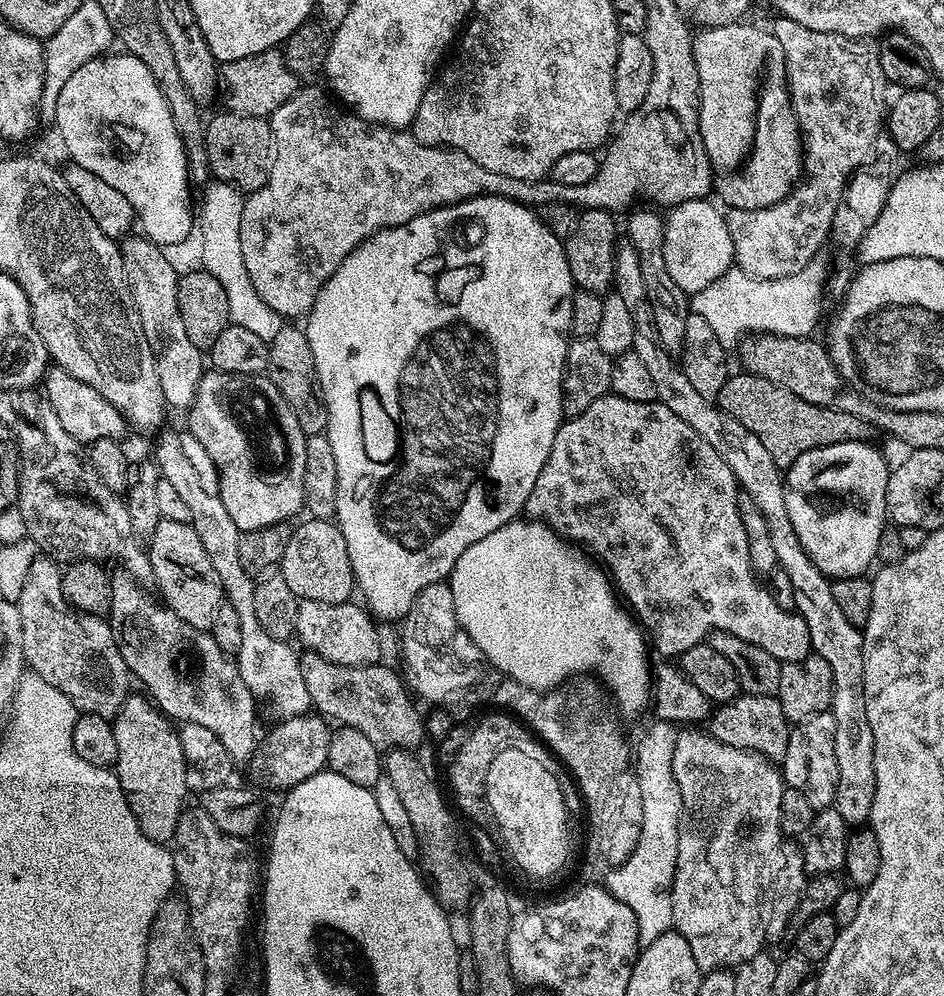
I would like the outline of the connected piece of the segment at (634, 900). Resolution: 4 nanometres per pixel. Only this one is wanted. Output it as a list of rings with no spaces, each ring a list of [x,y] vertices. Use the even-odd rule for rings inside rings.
[[[638,739],[634,744],[634,771],[642,789],[642,830],[632,853],[609,871],[612,873],[606,887],[610,894],[634,910],[640,944],[645,945],[673,927],[672,879],[678,858],[680,790],[676,787],[674,770],[668,772],[668,756],[656,756],[656,752],[648,756],[648,748]]]

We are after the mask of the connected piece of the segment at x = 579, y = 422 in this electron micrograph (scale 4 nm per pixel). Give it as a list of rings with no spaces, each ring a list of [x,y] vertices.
[[[609,394],[598,398],[590,406],[586,406],[586,410],[575,413],[571,418],[565,419],[561,423],[558,434],[554,438],[554,446],[550,446],[550,454],[538,474],[538,482],[534,482],[534,490],[530,494],[526,508],[529,513],[547,521],[551,527],[557,530],[568,528],[567,535],[569,537],[577,536],[577,538],[572,538],[577,541],[585,540],[589,544],[587,547],[594,553],[595,559],[606,569],[613,585],[618,589],[619,595],[623,597],[627,607],[631,609],[637,621],[642,625],[651,647],[653,644],[664,655],[661,657],[679,658],[684,655],[686,650],[690,650],[690,646],[701,643],[709,633],[717,630],[729,632],[743,640],[751,640],[753,644],[762,646],[762,650],[766,650],[766,654],[770,654],[781,662],[801,660],[812,652],[810,626],[806,626],[806,622],[799,612],[789,610],[785,605],[779,604],[771,587],[764,585],[763,588],[760,585],[761,577],[752,567],[750,542],[746,538],[746,526],[742,522],[742,514],[740,513],[741,499],[742,489],[736,483],[736,475],[732,473],[730,466],[722,458],[722,454],[718,454],[716,447],[706,438],[702,438],[702,434],[698,434],[698,430],[694,430],[694,426],[682,422],[682,418],[678,418],[678,414],[674,414],[674,410],[670,410],[655,398],[627,400],[624,396]]]

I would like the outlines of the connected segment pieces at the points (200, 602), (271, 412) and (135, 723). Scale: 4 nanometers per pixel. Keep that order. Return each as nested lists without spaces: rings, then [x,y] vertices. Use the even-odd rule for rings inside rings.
[[[160,519],[152,535],[147,537],[146,551],[150,566],[154,566],[155,587],[160,588],[163,603],[174,610],[182,622],[190,622],[195,628],[211,629],[222,599],[222,589],[218,574],[214,566],[210,566],[210,558],[202,547],[202,538],[198,538],[191,523]]]
[[[219,370],[205,371],[198,382],[194,402],[186,409],[186,416],[188,416],[187,431],[192,432],[194,438],[198,438],[198,442],[202,442],[202,446],[206,446],[206,454],[210,454],[210,458],[214,458],[214,466],[218,470],[218,482],[220,483],[220,501],[222,506],[226,506],[230,518],[234,518],[234,526],[238,526],[241,532],[254,531],[270,524],[291,521],[291,516],[304,508],[304,474],[306,472],[306,442],[308,437],[305,436],[302,426],[298,426],[298,418],[289,409],[289,404],[282,398],[281,392],[267,375],[250,372],[221,372]]]
[[[130,694],[111,721],[118,744],[114,771],[122,790],[128,795],[128,805],[130,810],[134,810],[134,818],[138,818],[138,826],[142,826],[142,834],[154,842],[167,845],[176,839],[178,818],[186,807],[184,799],[190,796],[182,742],[173,721],[151,699],[140,696]]]

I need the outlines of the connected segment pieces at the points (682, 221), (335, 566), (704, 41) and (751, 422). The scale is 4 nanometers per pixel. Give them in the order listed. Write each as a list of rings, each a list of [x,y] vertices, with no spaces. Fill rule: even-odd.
[[[705,197],[687,200],[671,212],[665,219],[663,258],[679,288],[695,294],[728,271],[735,261],[727,217]]]
[[[304,518],[300,525],[295,525],[278,567],[282,578],[286,578],[286,586],[290,586],[300,600],[337,604],[348,600],[351,592],[354,592],[350,554],[346,554],[346,538],[342,538],[342,530],[332,520]]]
[[[733,22],[730,24],[714,24],[705,27],[702,32],[697,31],[692,41],[696,73],[698,74],[698,111],[700,113],[700,133],[702,146],[710,158],[712,167],[712,183],[715,195],[725,200],[728,208],[768,208],[777,204],[788,195],[790,189],[802,176],[802,133],[800,125],[796,123],[796,116],[792,113],[792,100],[788,96],[788,75],[786,62],[782,54],[782,42],[767,27],[759,28],[756,24]]]
[[[740,370],[740,373],[729,375],[722,386],[718,397],[719,407],[738,418],[742,426],[746,426],[770,450],[770,458],[782,470],[812,448],[820,448],[823,444],[833,444],[843,440],[863,439],[869,434],[870,424],[854,414],[848,414],[841,408],[823,408],[821,404],[810,402],[780,384],[770,382],[757,376],[755,372]]]

